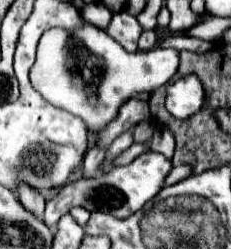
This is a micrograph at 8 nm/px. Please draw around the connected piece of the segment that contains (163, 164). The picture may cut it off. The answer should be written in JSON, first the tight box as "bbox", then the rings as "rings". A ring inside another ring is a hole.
{"bbox":[43,150,173,230],"rings":[[[149,150],[137,156],[131,164],[113,168],[107,176],[97,176],[93,180],[77,180],[77,182],[63,186],[59,194],[49,202],[49,214],[45,214],[43,220],[47,222],[51,230],[55,230],[55,224],[59,222],[59,218],[67,214],[73,206],[85,206],[89,210],[103,210],[103,212],[113,214],[115,218],[129,218],[131,214],[141,210],[143,204],[149,202],[163,188],[163,182],[167,174],[171,172],[171,168],[173,164],[169,158],[165,158],[159,152]]]}

